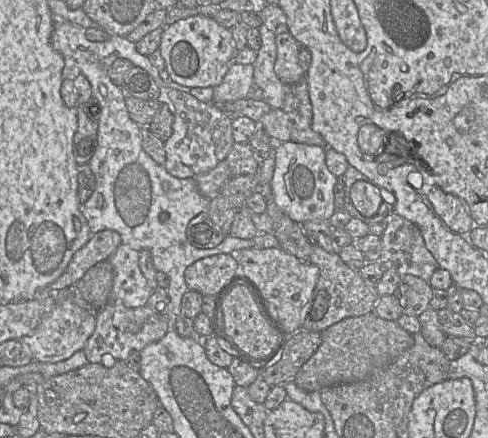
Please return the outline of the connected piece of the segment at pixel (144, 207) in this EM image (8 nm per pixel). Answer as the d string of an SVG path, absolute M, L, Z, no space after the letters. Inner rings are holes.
M69 21L54 23L51 44L64 58L63 80L74 81L78 75L84 75L91 85L92 99L97 101L100 109L97 147L88 163L95 177L95 188L90 198L80 205L90 232L95 234L107 229L113 230L121 236L122 244L136 251L150 250L155 269L169 278L166 317L181 316L182 296L189 290L184 277L186 268L205 257L253 248L254 241L228 234L218 246L210 249L199 249L189 243L186 234L189 222L201 212L207 212L211 200L199 192L194 178L180 179L172 176L164 165L157 164L145 152L142 147L141 127L131 119L126 106L126 95L121 87L112 82L108 69L117 58L128 59L135 66L146 70L161 90L184 91L205 103L213 103L213 88L186 87L170 78L163 80L149 57L137 51L134 42L118 35L110 35L103 42L90 41L84 27ZM161 212L169 214L167 221L159 220Z

